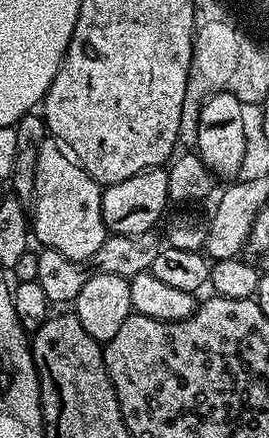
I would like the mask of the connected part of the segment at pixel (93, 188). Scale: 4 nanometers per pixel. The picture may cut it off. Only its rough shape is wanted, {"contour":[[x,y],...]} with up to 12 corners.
{"contour":[[56,139],[35,159],[31,233],[88,262],[107,230],[102,186]]}

